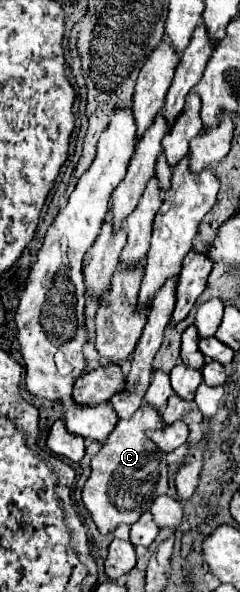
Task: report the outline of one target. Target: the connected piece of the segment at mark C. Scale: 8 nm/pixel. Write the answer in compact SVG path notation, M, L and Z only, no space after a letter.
M142 405L130 419L120 419L116 429L104 441L98 455L92 459L92 473L82 489L82 501L92 515L100 535L112 533L118 525L134 525L144 511L150 509L152 501L168 491L168 463L166 453L146 437L146 431L162 429L160 413Z

